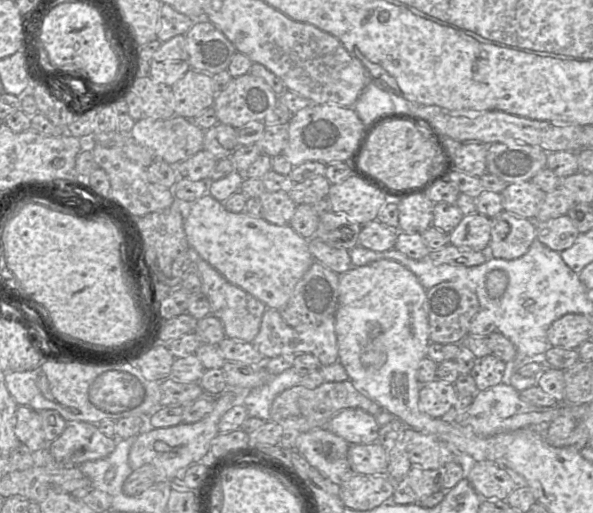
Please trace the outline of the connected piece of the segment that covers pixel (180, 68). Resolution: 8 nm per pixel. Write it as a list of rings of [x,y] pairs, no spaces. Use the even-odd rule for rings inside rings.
[[[177,35],[161,44],[149,63],[149,77],[171,87],[190,70],[184,35]]]

